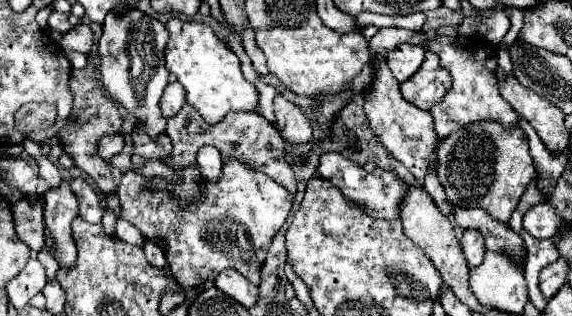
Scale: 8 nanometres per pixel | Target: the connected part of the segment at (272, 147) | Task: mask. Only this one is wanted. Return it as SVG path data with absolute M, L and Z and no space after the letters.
M184 104L182 112L168 118L166 134L174 144L174 156L170 158L170 164L178 164L178 166L194 164L198 148L202 148L204 144L212 144L222 152L224 158L230 158L230 156L242 158L252 168L260 168L260 172L266 172L270 178L282 184L290 194L296 192L296 180L284 158L284 142L280 138L280 132L264 116L256 112L230 112L218 124L208 124L198 114L196 108Z

